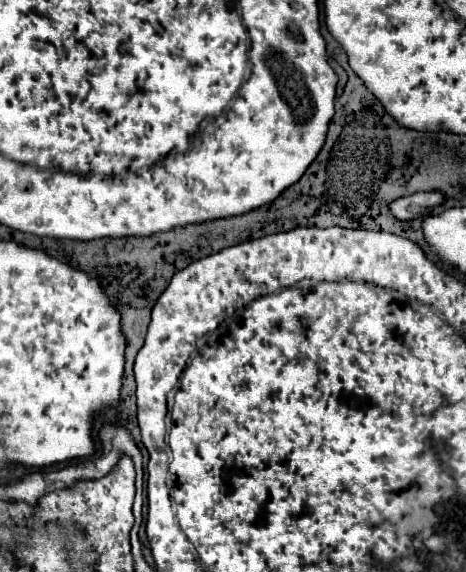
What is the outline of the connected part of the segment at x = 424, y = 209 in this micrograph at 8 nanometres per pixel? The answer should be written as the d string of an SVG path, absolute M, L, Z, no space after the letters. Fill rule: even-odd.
M418 192L412 196L402 196L390 204L390 214L398 220L412 220L428 216L444 196L440 192Z

